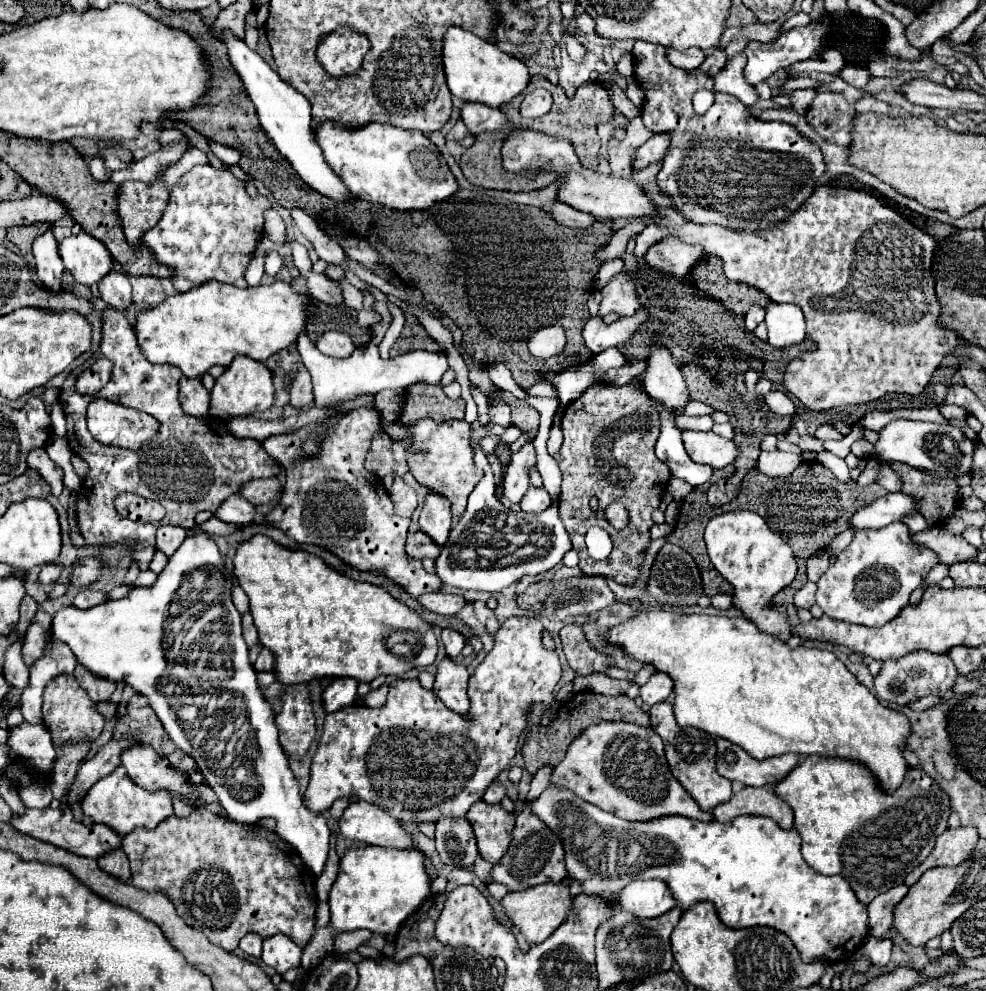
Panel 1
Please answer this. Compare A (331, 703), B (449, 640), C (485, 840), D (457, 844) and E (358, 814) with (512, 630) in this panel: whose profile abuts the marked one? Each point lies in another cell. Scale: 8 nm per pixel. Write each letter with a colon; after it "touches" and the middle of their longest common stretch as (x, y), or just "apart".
A: touches (342, 707)
B: apart
C: touches (472, 805)
D: touches (450, 817)
E: touches (380, 808)

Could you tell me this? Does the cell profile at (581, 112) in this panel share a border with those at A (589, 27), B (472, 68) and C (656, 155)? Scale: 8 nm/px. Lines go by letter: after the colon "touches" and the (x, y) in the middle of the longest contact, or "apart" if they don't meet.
A: apart
B: touches (517, 94)
C: apart

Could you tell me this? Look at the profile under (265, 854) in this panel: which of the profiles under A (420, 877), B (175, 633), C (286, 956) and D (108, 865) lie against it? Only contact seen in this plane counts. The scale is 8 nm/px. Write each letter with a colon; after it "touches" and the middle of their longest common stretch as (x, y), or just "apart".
A: touches (311, 938)
B: touches (297, 853)
C: touches (287, 937)
D: touches (129, 863)

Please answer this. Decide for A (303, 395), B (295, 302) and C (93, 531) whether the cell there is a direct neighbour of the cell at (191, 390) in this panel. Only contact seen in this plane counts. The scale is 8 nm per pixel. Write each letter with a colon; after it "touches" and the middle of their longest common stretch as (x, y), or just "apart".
A: apart
B: touches (191, 377)
C: touches (180, 403)

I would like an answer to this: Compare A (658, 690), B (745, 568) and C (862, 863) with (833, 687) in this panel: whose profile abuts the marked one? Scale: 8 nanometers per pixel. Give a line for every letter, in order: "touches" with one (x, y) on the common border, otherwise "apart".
A: touches (669, 675)
B: touches (763, 631)
C: touches (864, 766)

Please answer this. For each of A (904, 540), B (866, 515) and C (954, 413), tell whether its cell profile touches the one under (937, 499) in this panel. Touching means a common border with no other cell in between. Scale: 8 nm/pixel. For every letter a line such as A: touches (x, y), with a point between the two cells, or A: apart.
A: apart
B: touches (914, 496)
C: apart

